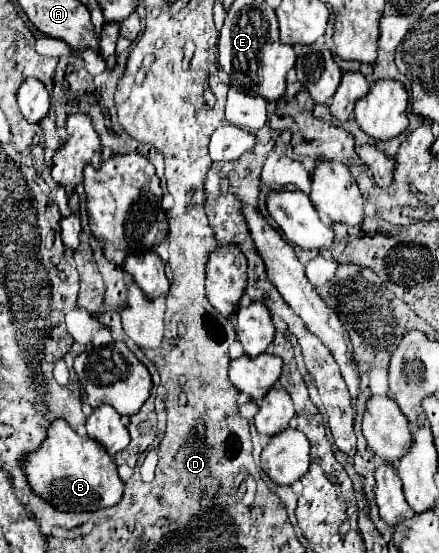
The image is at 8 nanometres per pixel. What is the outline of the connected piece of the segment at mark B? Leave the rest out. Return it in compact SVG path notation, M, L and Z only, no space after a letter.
M67 422L51 424L47 442L25 462L27 480L35 494L63 512L93 512L115 506L123 496L123 482L117 476L113 458L91 438L81 438Z

